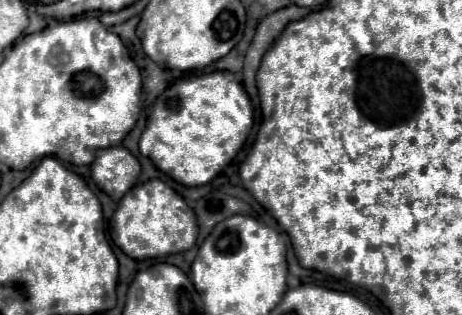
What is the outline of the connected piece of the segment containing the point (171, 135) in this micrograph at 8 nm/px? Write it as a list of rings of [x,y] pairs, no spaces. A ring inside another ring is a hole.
[[[230,71],[182,77],[154,103],[140,137],[140,153],[186,187],[210,183],[243,147],[253,126],[253,108]]]

